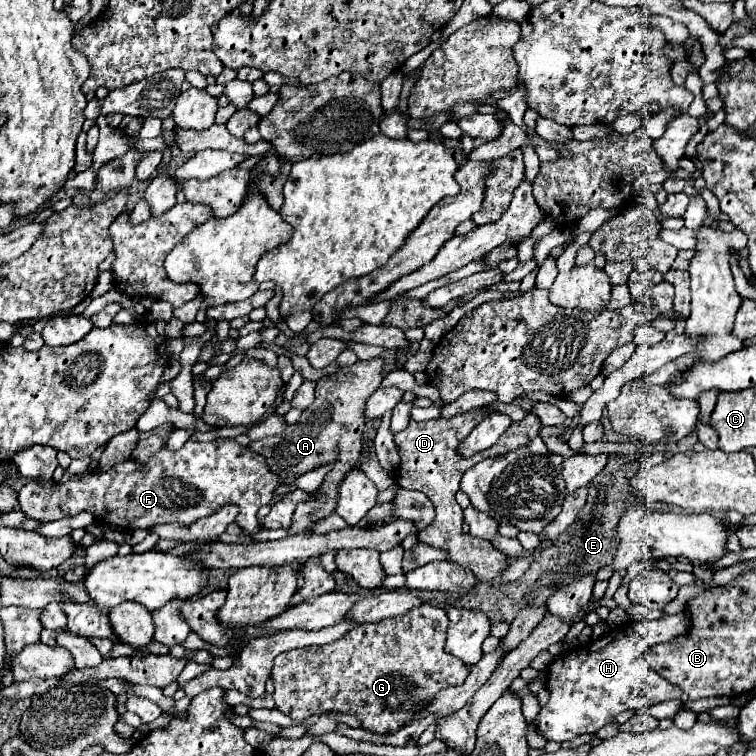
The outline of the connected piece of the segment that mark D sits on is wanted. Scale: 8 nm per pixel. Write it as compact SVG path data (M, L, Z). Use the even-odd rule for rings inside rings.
M476 408L464 414L458 414L450 420L446 418L438 418L438 420L426 420L426 422L414 422L410 420L410 424L394 434L394 444L396 450L400 452L400 466L394 472L396 484L408 490L418 490L422 494L426 494L430 498L430 502L436 508L436 518L430 526L426 526L424 530L418 532L418 540L426 542L430 546L442 546L446 548L450 554L450 562L456 562L460 566L466 566L468 570L474 572L474 576L478 580L492 580L496 576L500 576L504 572L504 568L508 566L508 558L498 552L488 540L482 538L474 538L462 532L462 524L464 524L464 514L462 508L458 506L454 494L460 490L460 480L464 476L464 472L468 468L472 468L474 464L478 464L480 460L488 458L488 456L502 456L508 454L510 450L526 444L530 438L536 438L540 432L540 422L538 418L534 418L532 414L526 416L524 422L514 422L500 438L494 446L490 446L488 450L482 450L478 454L474 454L472 458L460 458L456 454L456 444L462 442L462 438L466 438L466 434L484 418L484 414L488 414L492 410L486 408Z

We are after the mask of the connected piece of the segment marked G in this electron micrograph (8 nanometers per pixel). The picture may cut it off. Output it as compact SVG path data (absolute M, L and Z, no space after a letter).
M422 604L408 610L406 614L370 626L358 626L332 644L286 650L278 654L272 668L272 680L276 686L276 708L282 714L290 716L294 724L304 722L314 714L324 714L326 710L338 710L358 716L362 720L362 728L368 732L374 732L378 736L394 734L402 726L406 726L410 718L414 718L414 710L422 706L422 700L430 698L430 694L436 694L446 686L456 686L458 682L464 682L466 674L470 672L466 670L466 666L462 666L462 662L458 662L458 658L450 658L450 654L444 652L446 626L448 618L444 608Z

